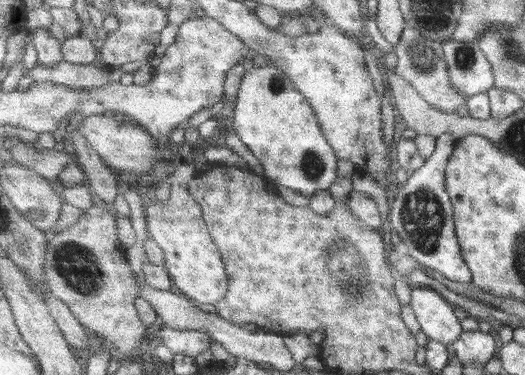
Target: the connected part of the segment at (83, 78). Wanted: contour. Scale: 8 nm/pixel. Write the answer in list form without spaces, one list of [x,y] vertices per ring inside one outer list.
[[[62,60],[53,66],[47,66],[39,61],[28,71],[29,77],[36,81],[51,81],[68,87],[92,88],[108,84],[108,73],[111,68],[102,68],[98,63],[77,64]]]

